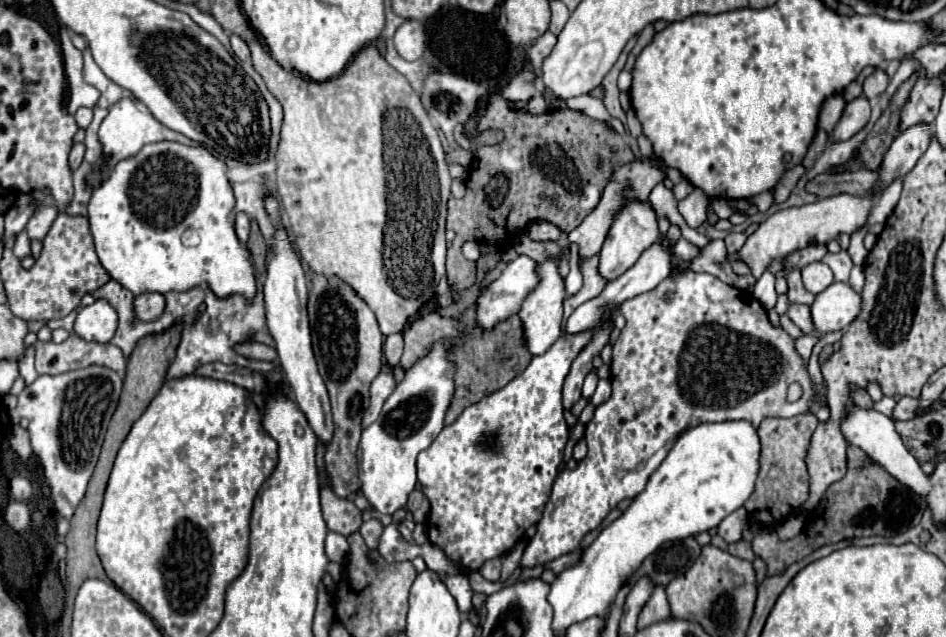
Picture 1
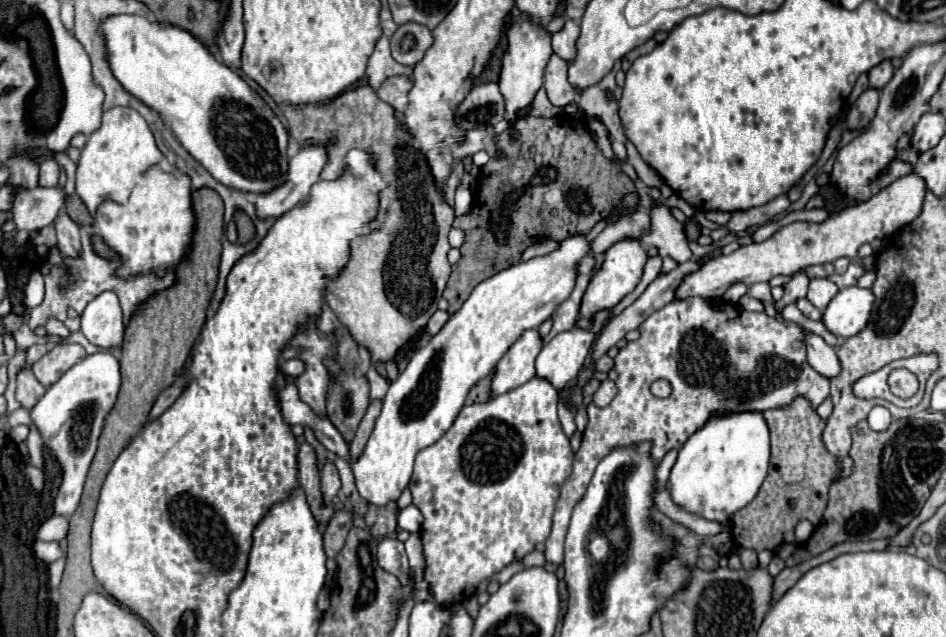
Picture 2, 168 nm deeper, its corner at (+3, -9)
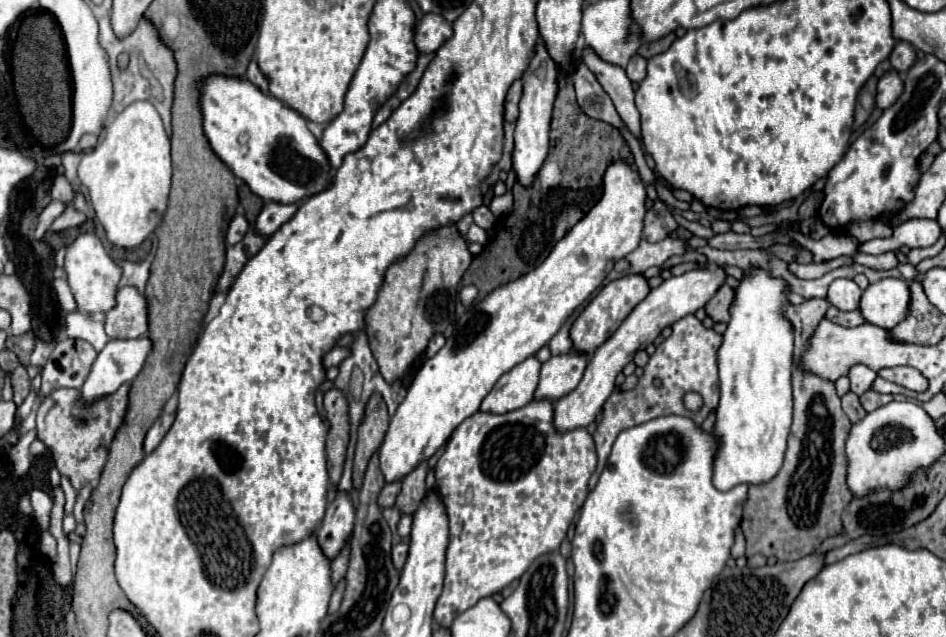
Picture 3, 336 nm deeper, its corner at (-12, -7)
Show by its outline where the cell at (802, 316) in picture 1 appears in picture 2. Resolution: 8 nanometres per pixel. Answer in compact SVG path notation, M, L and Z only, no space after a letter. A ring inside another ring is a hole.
M806 332L808 334L808 362L810 366L820 372L826 378L836 378L842 370L840 360L836 356L836 348L828 346L820 336Z

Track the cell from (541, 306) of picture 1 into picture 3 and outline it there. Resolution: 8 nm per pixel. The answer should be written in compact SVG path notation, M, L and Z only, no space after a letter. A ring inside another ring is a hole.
M535 356L519 362L497 380L493 390L485 396L481 410L505 414L529 404L535 398L535 384L539 384L539 368L541 362Z

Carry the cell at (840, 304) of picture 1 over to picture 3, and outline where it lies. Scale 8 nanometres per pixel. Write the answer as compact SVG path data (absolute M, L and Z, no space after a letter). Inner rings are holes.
M883 278L867 286L867 290L861 296L859 310L867 324L891 330L905 318L907 304L909 304L907 282L901 278Z

